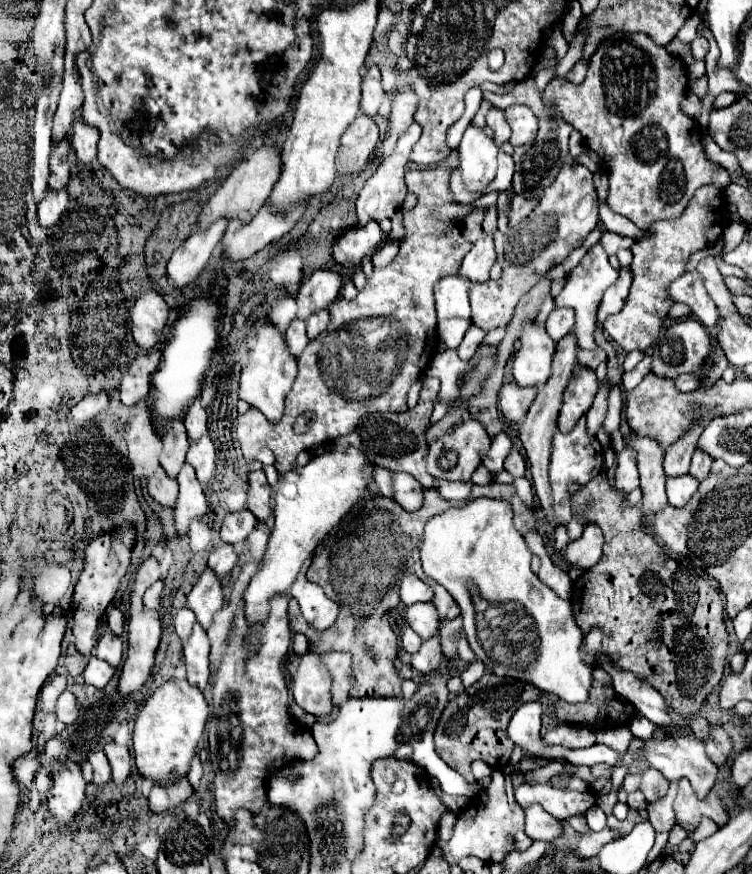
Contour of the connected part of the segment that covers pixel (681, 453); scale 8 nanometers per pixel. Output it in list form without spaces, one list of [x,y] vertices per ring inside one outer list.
[[[710,418],[696,422],[682,440],[678,440],[674,446],[670,446],[666,450],[664,456],[664,472],[666,476],[684,476],[688,474],[688,466],[690,466],[690,458],[696,450],[696,442],[698,442],[698,434],[704,430],[704,426],[710,422]]]

